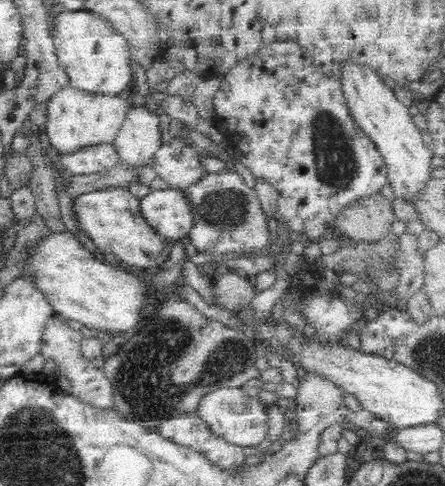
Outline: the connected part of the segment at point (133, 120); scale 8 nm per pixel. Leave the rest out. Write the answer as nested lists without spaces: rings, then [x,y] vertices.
[[[144,105],[130,106],[114,143],[122,156],[120,163],[139,170],[163,145],[160,116]]]

